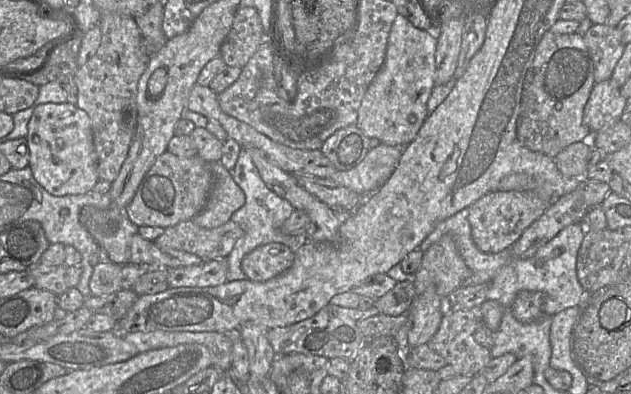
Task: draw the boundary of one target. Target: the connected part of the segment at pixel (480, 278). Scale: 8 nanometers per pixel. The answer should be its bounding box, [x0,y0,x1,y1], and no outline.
[420,208,585,316]

